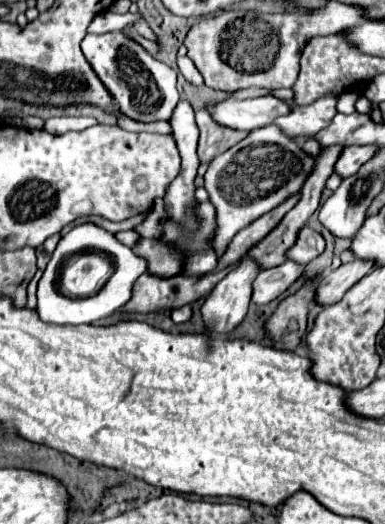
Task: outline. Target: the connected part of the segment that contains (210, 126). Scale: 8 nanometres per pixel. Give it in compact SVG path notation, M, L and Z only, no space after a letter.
M208 109L196 111L196 125L200 129L200 139L198 139L200 163L210 163L216 155L220 155L222 151L240 143L248 135L248 131L236 131L236 129L220 127L220 123L216 123L212 119Z

